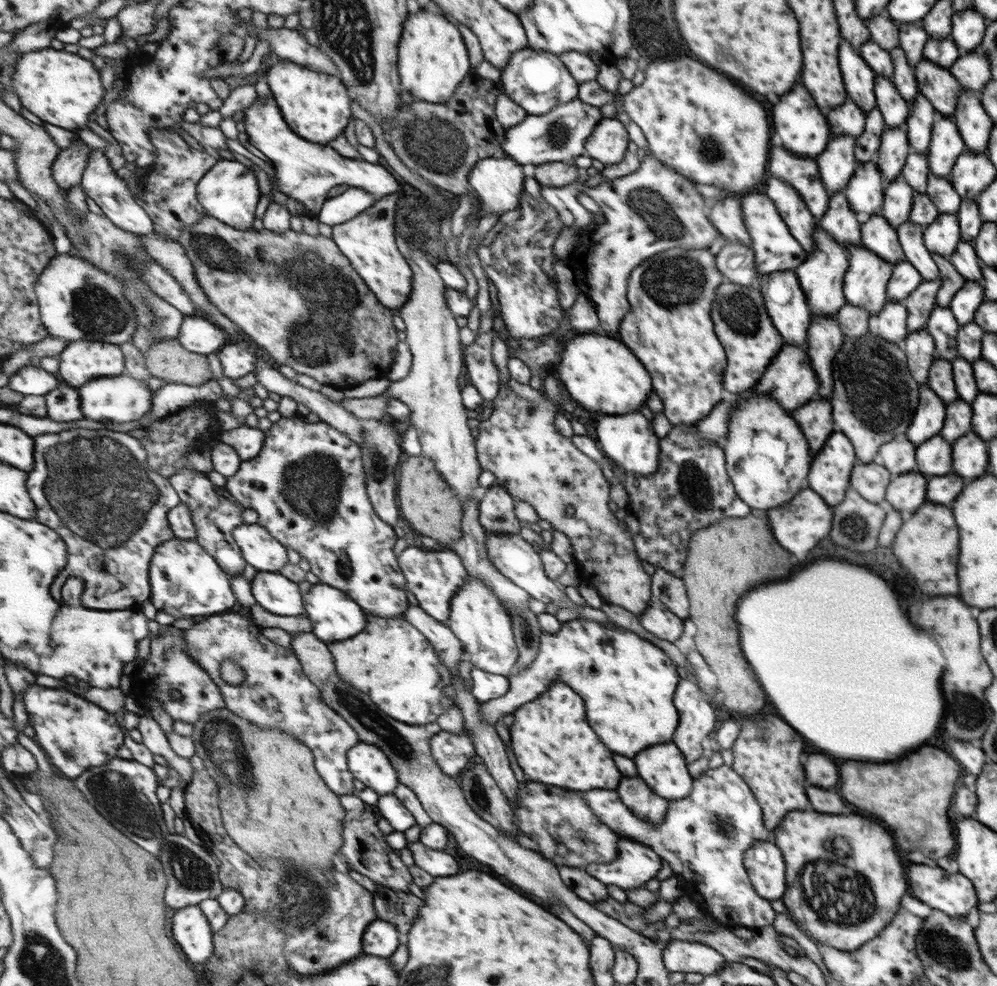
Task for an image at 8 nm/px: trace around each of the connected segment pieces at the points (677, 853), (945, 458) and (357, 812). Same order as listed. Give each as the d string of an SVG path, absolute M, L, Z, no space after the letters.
M727 765L718 768L708 768L694 779L693 790L685 799L668 800L667 812L662 821L652 825L647 821L635 818L629 808L625 808L619 796L611 790L591 790L581 794L587 800L587 806L599 820L611 824L620 838L627 838L643 843L649 847L659 859L665 860L673 870L673 874L683 880L685 895L694 902L699 902L703 913L713 918L719 925L727 928L743 926L751 930L769 926L775 918L775 911L771 909L769 901L760 897L750 882L749 874L745 870L745 852L749 850L755 840L767 838L767 828L763 826L761 810L745 786L745 782Z
M940 434L917 445L917 471L925 478L951 472L952 445Z
M357 794L345 795L342 800L345 806L343 820L343 856L345 866L353 874L367 876L373 882L389 888L409 892L409 886L415 882L409 868L403 864L399 853L387 842L386 834L378 825L382 813L377 806L369 806L359 800Z

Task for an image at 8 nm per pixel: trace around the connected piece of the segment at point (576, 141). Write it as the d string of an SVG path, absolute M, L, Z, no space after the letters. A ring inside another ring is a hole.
M575 98L559 103L551 112L544 115L531 115L517 126L506 130L503 148L506 156L523 164L541 165L545 163L566 163L583 152L583 142L593 134L594 127L602 119L598 107L585 104Z

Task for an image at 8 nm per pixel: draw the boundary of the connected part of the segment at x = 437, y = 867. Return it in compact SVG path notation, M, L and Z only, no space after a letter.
M420 840L410 842L408 849L414 862L431 876L455 876L461 872L457 860L443 850L435 850Z

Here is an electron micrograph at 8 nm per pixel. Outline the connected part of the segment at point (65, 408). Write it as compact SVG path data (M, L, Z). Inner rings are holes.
M59 386L45 398L49 404L49 418L53 418L55 422L75 422L85 418L81 412L81 398L75 388Z

